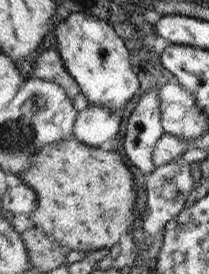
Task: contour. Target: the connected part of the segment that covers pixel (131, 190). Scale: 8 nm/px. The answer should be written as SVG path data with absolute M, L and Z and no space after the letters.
M75 136L67 137L61 142L39 149L33 164L21 175L20 181L31 185L40 198L38 209L31 215L34 224L60 241L68 250L78 249L89 254L110 249L113 245L118 245L128 231L132 231L138 213L138 187L136 175L132 175L132 169L122 161L120 153L82 143Z

